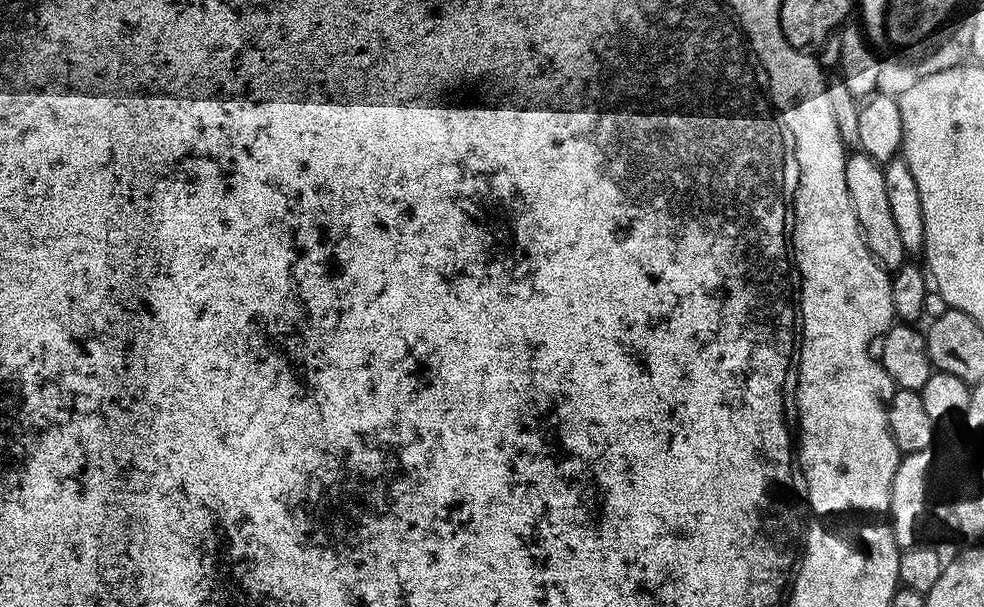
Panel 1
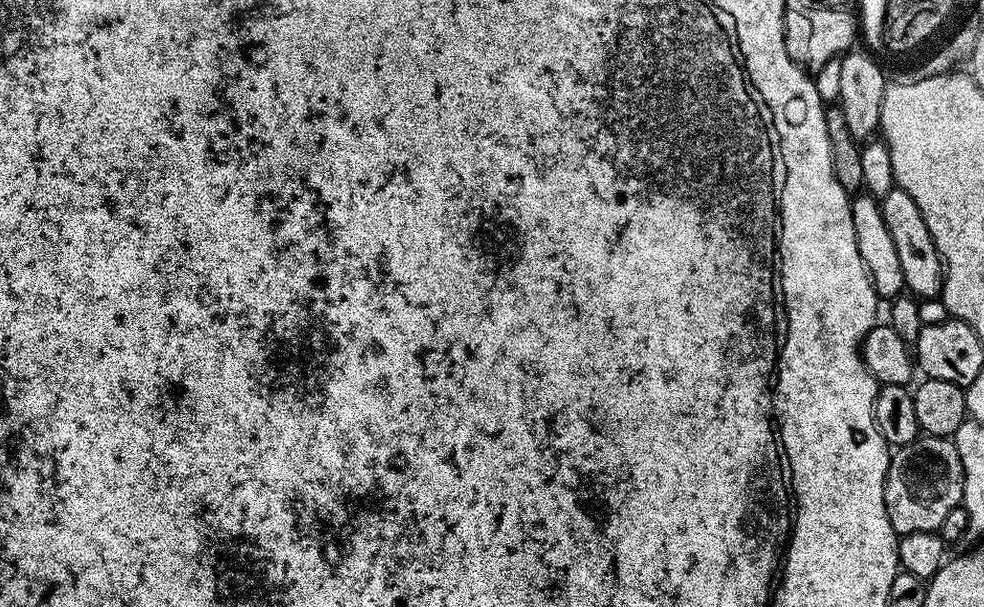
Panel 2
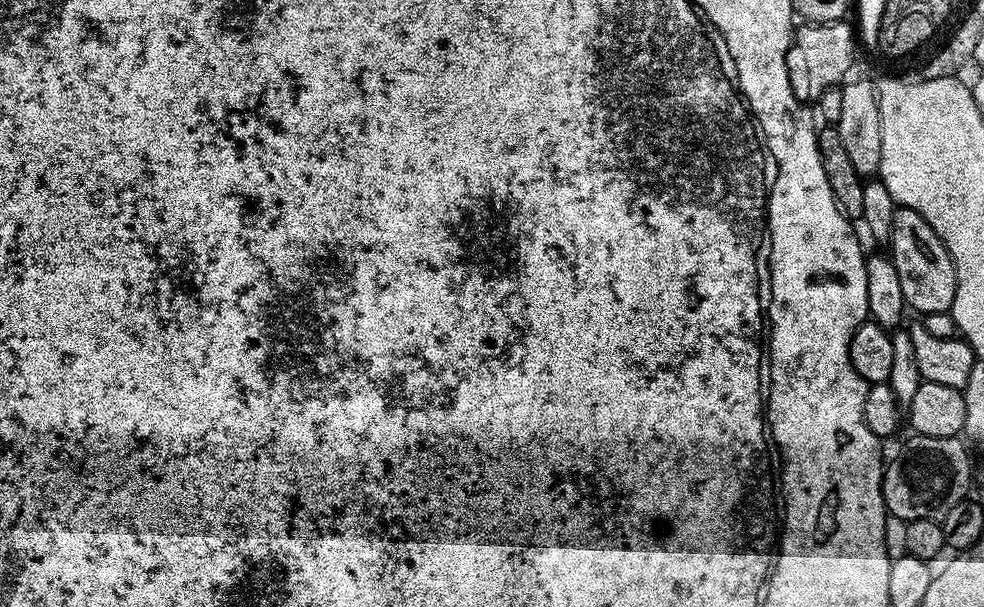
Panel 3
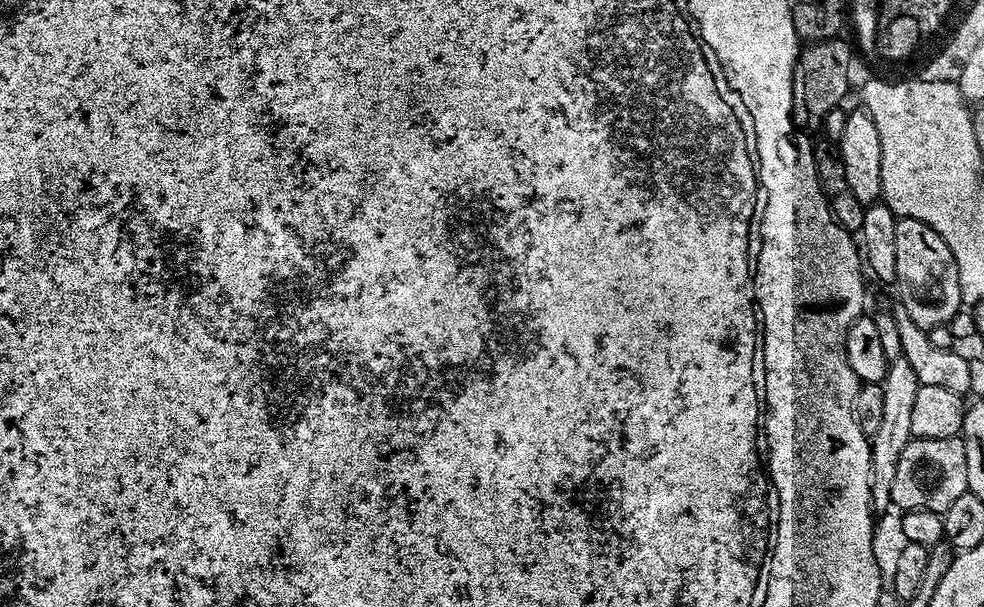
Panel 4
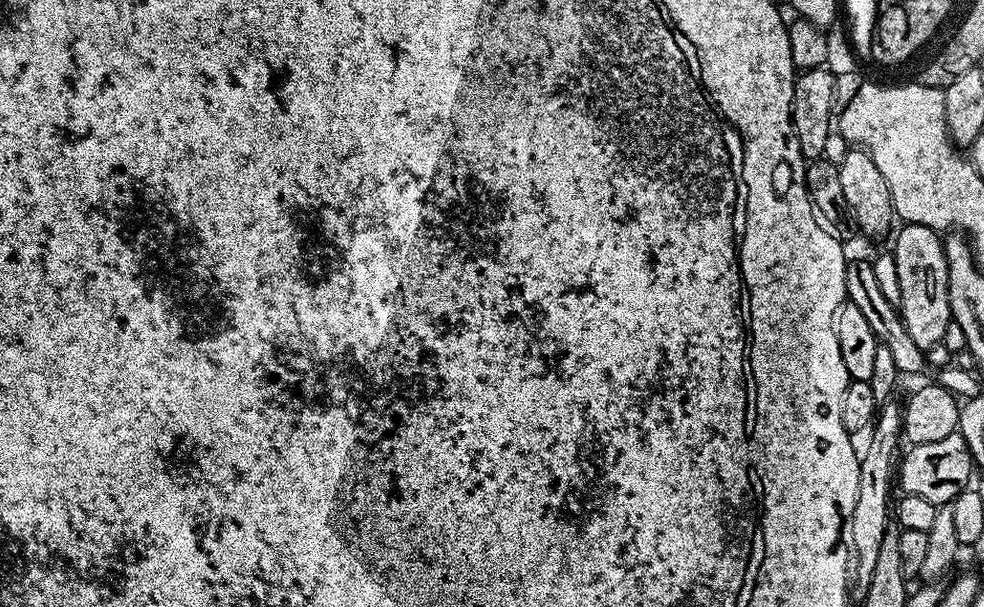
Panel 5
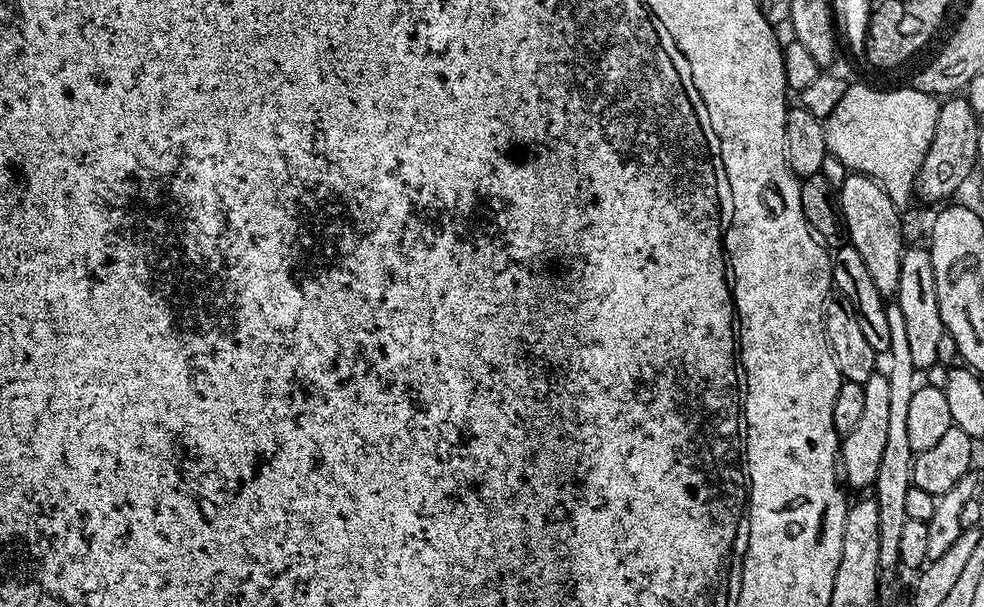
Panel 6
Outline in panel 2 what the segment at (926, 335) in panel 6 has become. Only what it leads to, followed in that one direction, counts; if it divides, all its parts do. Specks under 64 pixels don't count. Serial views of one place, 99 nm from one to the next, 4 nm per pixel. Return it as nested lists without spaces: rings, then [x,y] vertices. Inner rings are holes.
[[[894,186],[880,200],[880,209],[886,230],[890,230],[890,238],[894,238],[894,247],[898,250],[905,289],[917,298],[939,297],[944,286],[944,265],[930,238],[930,230],[926,230],[926,218],[922,218],[918,202],[906,190]]]

